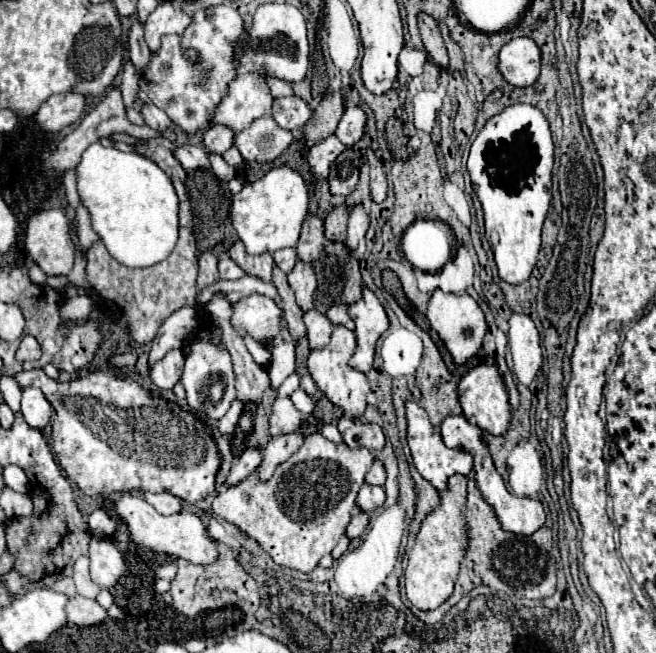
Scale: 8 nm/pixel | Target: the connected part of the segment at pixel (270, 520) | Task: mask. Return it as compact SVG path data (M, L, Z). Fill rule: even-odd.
M316 432L306 436L304 446L292 458L282 462L278 470L274 470L270 480L262 482L258 474L252 474L236 486L222 488L212 502L212 510L214 514L236 524L250 538L254 538L272 556L276 564L310 572L314 566L318 566L320 558L326 552L332 552L340 536L346 532L346 526L358 508L356 506L358 490L362 488L364 476L370 470L372 462L374 456L370 450L350 448L344 442L334 444L328 438L324 438L320 432Z

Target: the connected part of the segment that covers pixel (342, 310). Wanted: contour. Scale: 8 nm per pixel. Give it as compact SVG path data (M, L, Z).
M342 304L332 306L332 308L326 312L326 316L332 320L332 324L342 324L342 326L354 330L354 320L348 316L348 306L342 306Z

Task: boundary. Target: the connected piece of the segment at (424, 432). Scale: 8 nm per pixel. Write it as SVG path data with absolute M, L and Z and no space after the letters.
M406 402L406 414L408 414L408 446L410 446L410 452L412 452L412 458L414 458L414 466L440 494L448 490L448 478L450 476L454 476L454 474L468 476L472 472L470 454L466 454L466 450L448 448L442 442L440 428L430 424L424 408L420 408L416 402Z

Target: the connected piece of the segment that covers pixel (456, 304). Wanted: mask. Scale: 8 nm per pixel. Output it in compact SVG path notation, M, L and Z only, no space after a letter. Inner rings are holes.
M436 290L428 302L426 318L430 320L430 326L438 332L438 336L444 340L456 364L464 364L482 348L482 340L488 330L488 324L482 308L470 294L446 294L442 290Z

